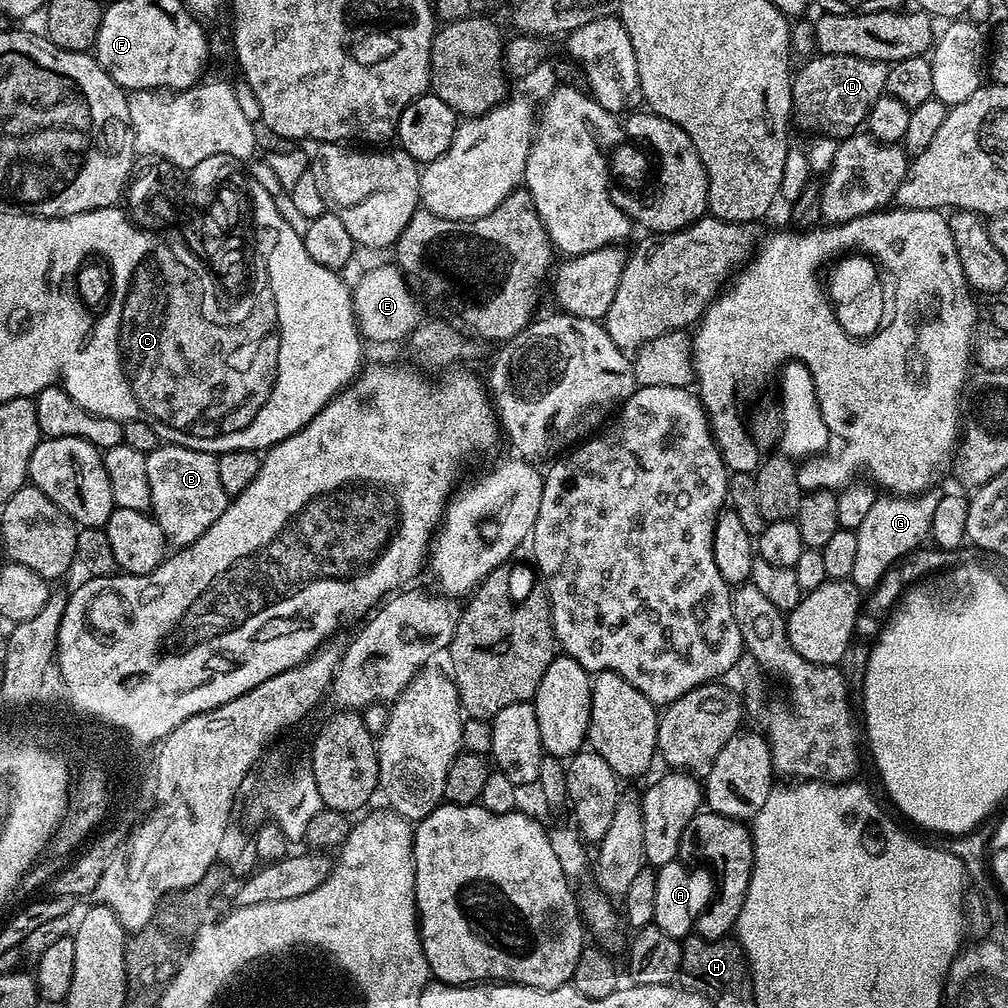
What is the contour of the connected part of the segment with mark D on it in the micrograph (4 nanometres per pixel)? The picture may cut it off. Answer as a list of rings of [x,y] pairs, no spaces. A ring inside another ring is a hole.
[[[816,54],[802,64],[792,78],[794,116],[806,127],[817,128],[816,132],[825,137],[840,138],[849,130],[859,129],[867,121],[874,102],[885,95],[889,65],[881,60]]]

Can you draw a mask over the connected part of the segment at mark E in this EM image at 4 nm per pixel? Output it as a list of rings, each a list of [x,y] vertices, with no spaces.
[[[395,263],[380,264],[372,268],[351,289],[352,305],[356,307],[356,315],[360,331],[365,341],[373,340],[376,344],[392,344],[395,340],[407,341],[408,336],[422,323],[420,304],[414,293],[408,289],[409,281],[404,272]]]

